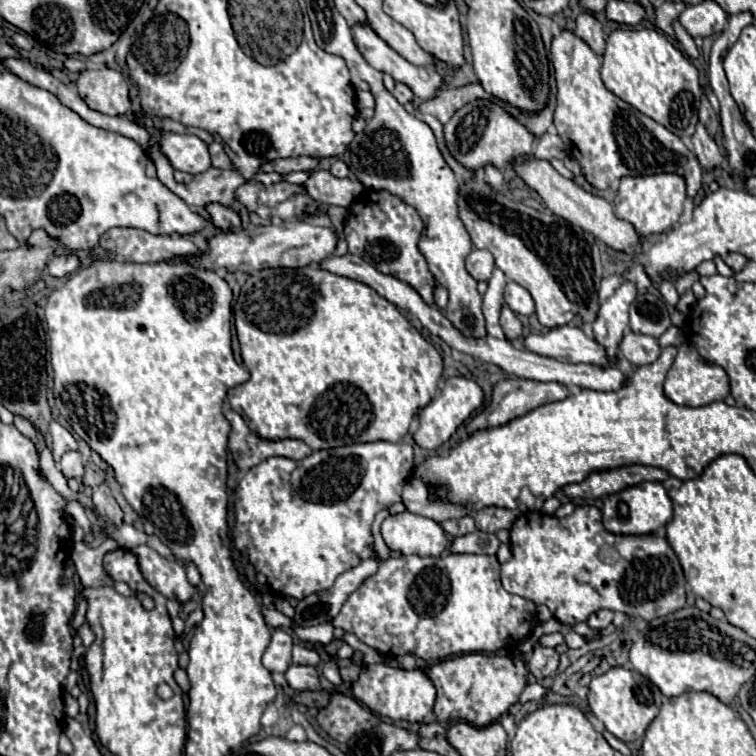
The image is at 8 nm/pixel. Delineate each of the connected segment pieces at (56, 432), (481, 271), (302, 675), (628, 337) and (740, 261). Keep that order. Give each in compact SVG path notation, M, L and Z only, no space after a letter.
M52 421L50 423L50 435L52 435L52 453L54 453L54 461L58 463L60 457L66 453L66 451L72 451L72 449L78 449L78 443L76 439L72 437L72 433L68 429L64 429L60 423Z
M472 249L472 253L466 257L466 271L476 279L476 281L488 281L494 269L494 257L488 251L482 249Z
M292 663L286 673L284 673L288 685L296 691L314 691L314 689L320 689L320 681L318 681L318 673L314 667L310 665L296 665Z
M626 333L620 343L620 355L624 355L634 365L650 365L660 357L662 349L658 341L650 335L638 335L638 333Z
M730 253L730 255L724 259L724 263L726 263L732 271L740 271L740 269L748 263L748 259L746 259L744 255L740 255L740 253Z

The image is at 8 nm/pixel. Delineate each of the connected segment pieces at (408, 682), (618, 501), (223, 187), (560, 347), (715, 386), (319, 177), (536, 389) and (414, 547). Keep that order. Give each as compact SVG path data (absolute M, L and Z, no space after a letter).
M384 663L364 667L358 681L352 685L352 691L356 699L362 701L366 707L370 707L374 713L388 717L392 721L408 721L408 723L422 723L424 717L432 711L436 697L436 689L424 671L394 669Z
M640 483L620 493L608 495L602 505L602 525L614 535L654 535L672 519L672 501L662 483Z
M158 147L152 151L146 149L146 153L156 161L156 171L158 179L172 191L176 193L184 203L192 207L206 207L210 203L220 203L224 207L232 207L234 195L239 185L244 184L244 178L234 170L216 169L210 167L208 171L196 175L190 183L176 183L172 177L172 167L168 159L160 153Z
M558 327L546 333L530 333L524 337L524 349L568 363L606 365L604 347L592 337L586 337L578 327Z
M682 343L678 347L676 359L674 359L674 363L672 363L672 367L670 367L668 375L666 375L664 393L676 405L702 407L702 405L714 403L714 401L724 401L726 395L730 393L730 385L728 385L728 375L726 375L726 371L722 367L706 363L692 345Z
M312 171L302 187L314 201L340 207L348 207L362 191L356 179L336 179L328 171Z
M504 379L500 383L494 385L494 395L492 395L492 401L490 405L478 413L476 417L470 419L470 423L466 425L466 435L472 435L480 429L490 429L490 427L496 427L496 425L506 425L508 421L516 419L516 417L522 417L524 413L530 413L532 409L540 407L540 405L546 405L546 403L552 403L552 401L562 401L568 397L568 389L560 383L540 383L540 381L530 381L530 379Z
M410 511L384 519L382 537L392 551L398 551L402 555L440 557L448 545L446 533L434 519Z

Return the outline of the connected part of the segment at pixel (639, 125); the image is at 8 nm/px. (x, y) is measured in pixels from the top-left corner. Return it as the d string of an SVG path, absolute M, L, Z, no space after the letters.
M570 31L554 37L552 63L558 87L554 125L566 153L578 163L582 161L582 175L594 189L608 189L622 177L676 173L684 177L688 197L698 193L702 169L694 153L664 125L642 115L604 87L600 79L600 57L580 37Z

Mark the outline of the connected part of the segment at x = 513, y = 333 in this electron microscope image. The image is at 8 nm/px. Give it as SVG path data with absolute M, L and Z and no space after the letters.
M502 303L502 311L500 311L500 325L506 333L506 339L516 339L516 337L522 337L522 325L520 321L516 319L516 315L512 313L512 309Z

